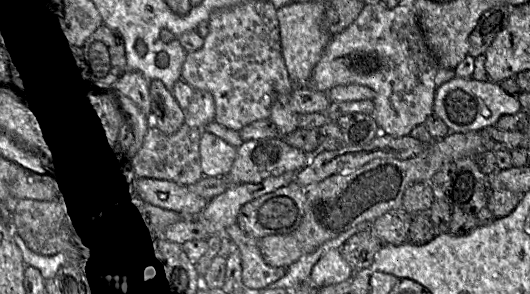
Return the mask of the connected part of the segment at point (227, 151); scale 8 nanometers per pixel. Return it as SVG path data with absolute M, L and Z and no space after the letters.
M203 130L199 142L200 166L206 177L225 176L232 168L237 148Z

